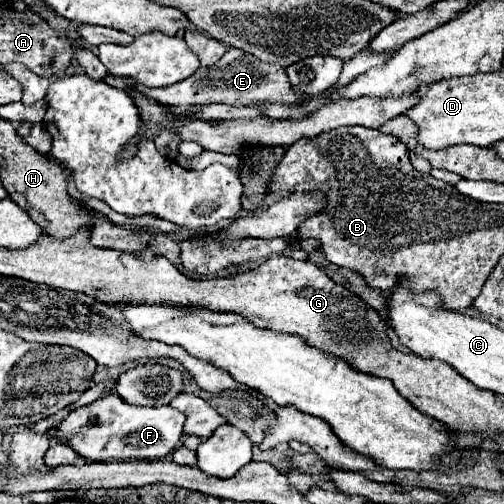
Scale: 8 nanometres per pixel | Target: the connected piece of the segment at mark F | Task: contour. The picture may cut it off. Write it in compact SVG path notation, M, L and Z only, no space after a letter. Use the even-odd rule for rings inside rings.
M109 393L103 399L97 399L95 403L81 407L73 413L69 413L63 421L61 421L61 437L67 445L71 445L79 455L83 457L91 457L93 461L131 461L131 459L163 459L167 453L171 453L171 449L177 447L177 443L183 437L183 425L185 425L185 417L181 411L173 409L171 405L167 407L135 407L125 403L119 395ZM89 417L97 417L97 425L87 425Z

